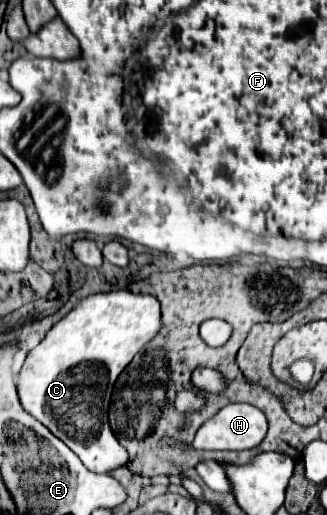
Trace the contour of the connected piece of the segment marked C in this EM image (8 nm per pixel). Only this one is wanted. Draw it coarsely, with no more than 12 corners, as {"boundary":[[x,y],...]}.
{"boundary":[[85,296],[27,354],[21,406],[91,472],[129,466],[107,418],[161,306]]}

